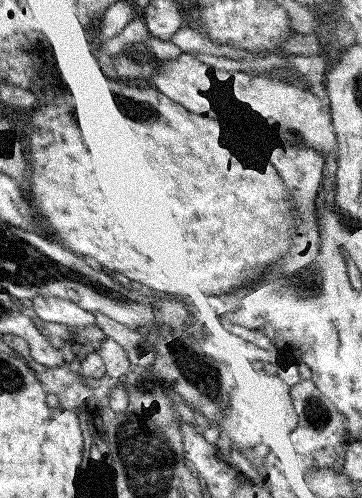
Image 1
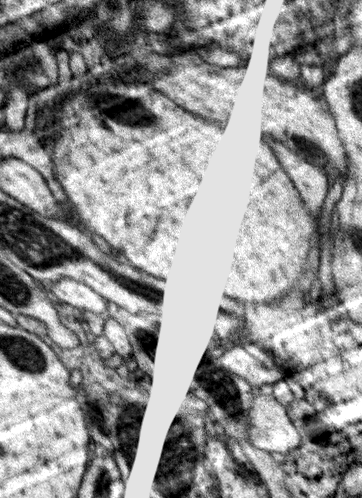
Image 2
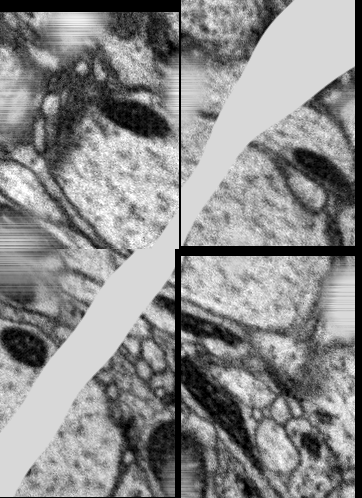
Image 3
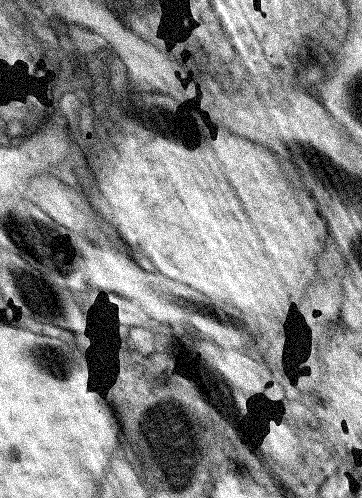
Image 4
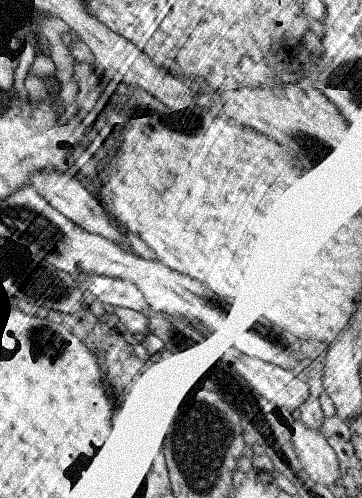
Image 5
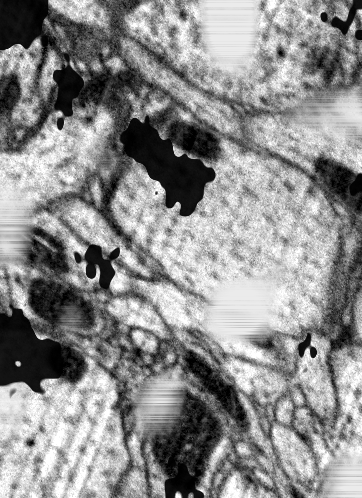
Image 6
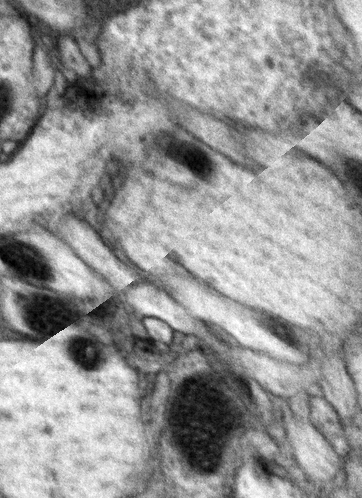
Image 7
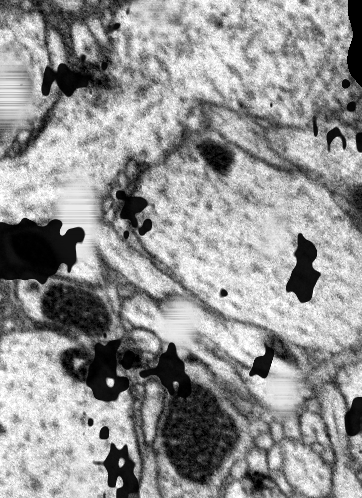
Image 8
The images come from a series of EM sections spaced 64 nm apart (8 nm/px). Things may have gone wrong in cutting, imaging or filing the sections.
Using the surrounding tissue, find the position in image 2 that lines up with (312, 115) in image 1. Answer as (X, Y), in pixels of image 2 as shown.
(312, 122)

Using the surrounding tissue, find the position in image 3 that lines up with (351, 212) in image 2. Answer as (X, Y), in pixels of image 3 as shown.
(350, 222)

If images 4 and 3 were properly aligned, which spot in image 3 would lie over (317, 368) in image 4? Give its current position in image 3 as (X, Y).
(326, 388)

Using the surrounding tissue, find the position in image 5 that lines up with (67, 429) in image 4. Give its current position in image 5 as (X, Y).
(57, 411)

